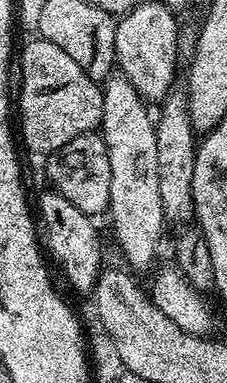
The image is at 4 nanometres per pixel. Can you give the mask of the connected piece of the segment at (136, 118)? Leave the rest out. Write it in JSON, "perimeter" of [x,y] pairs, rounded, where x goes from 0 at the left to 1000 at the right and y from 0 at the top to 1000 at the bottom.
{"perimeter":[[[485,198],[458,214],[449,253],[436,352],[463,368],[471,415],[489,426],[471,567],[498,574],[498,608],[555,676],[604,692],[656,692],[692,671],[709,616],[736,595],[718,530],[700,520],[700,426],[683,407],[692,332],[665,295],[656,305],[661,277],[559,204]]]}

